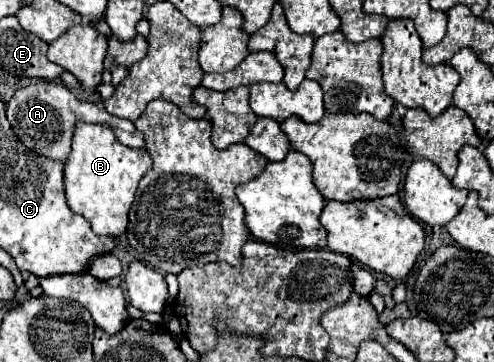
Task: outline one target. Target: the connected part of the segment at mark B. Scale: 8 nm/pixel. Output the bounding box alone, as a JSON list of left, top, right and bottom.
[63,123,151,237]

